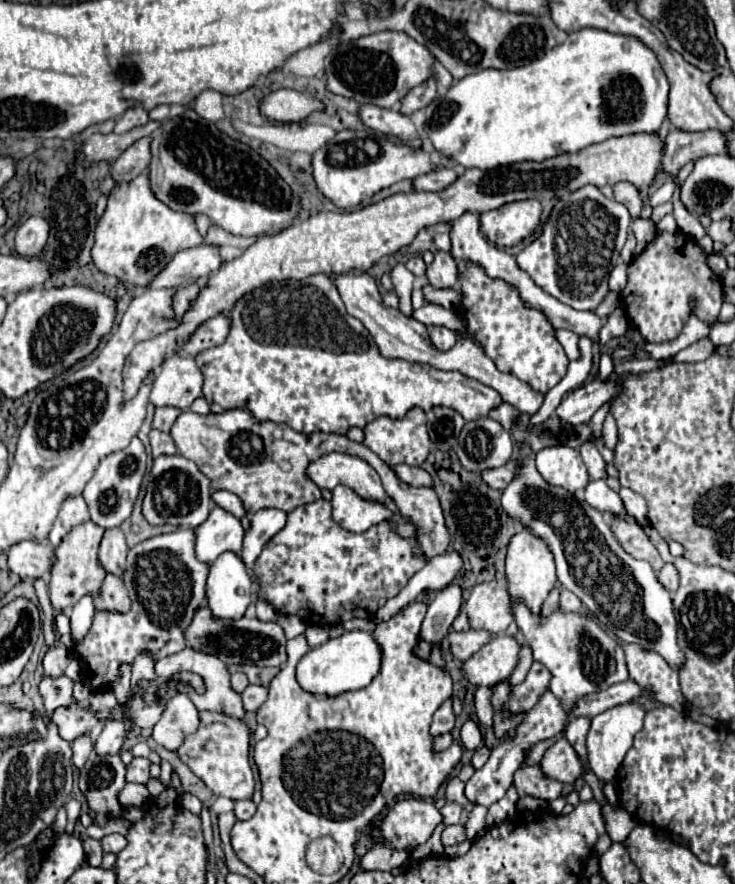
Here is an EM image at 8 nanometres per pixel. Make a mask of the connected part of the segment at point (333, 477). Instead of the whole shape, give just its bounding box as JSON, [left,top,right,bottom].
[307,453,415,537]

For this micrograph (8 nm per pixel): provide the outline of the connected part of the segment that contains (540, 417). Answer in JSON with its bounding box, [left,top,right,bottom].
[529,339,593,421]

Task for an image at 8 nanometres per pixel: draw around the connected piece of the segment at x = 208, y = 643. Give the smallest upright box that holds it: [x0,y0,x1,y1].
[187,607,287,667]

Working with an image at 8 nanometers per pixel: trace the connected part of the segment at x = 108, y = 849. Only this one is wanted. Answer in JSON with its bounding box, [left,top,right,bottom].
[101,835,127,855]

